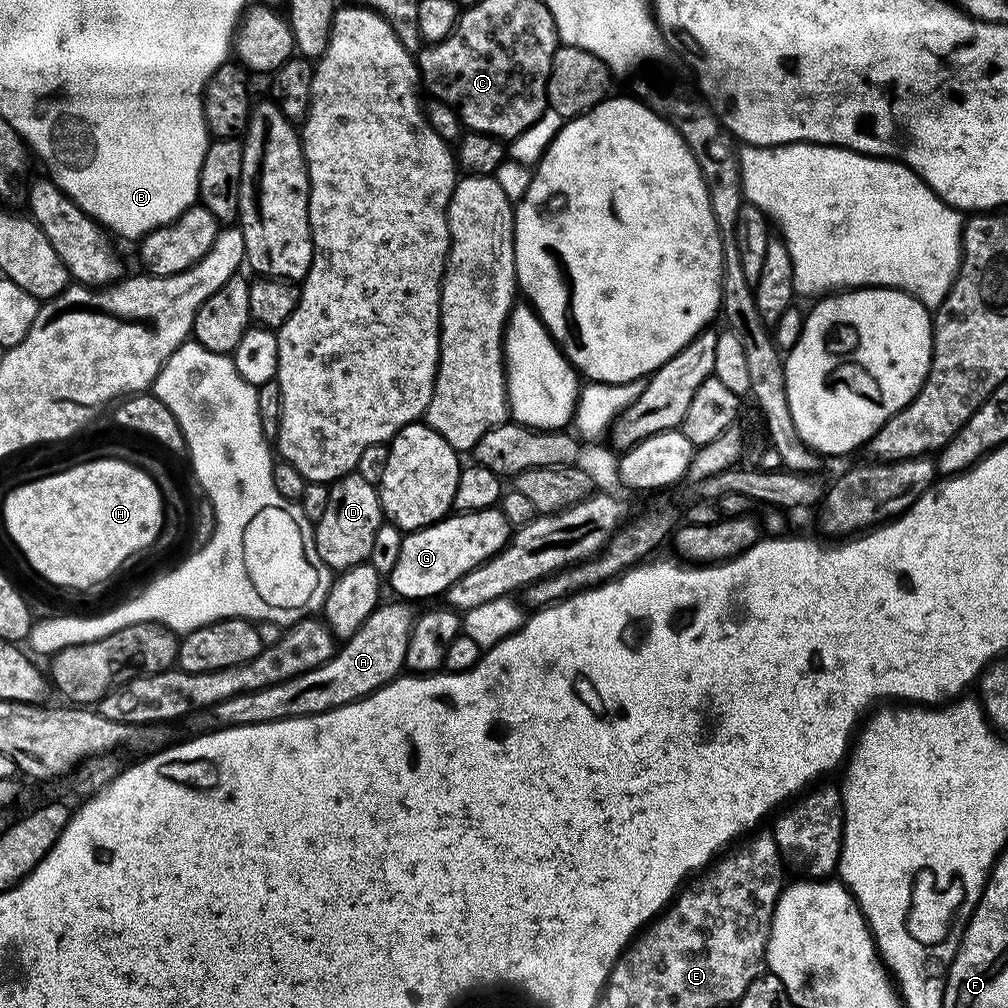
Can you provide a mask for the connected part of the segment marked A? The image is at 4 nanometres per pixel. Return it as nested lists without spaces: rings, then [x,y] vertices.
[[[387,602],[381,603],[374,611],[370,614],[370,618],[366,618],[366,622],[362,622],[362,626],[358,626],[358,630],[349,638],[349,640],[343,641],[337,647],[336,653],[329,660],[327,660],[322,666],[318,666],[314,670],[310,670],[306,674],[301,676],[295,676],[290,678],[286,682],[278,682],[274,686],[266,686],[266,690],[254,690],[250,694],[234,694],[234,698],[226,698],[222,702],[215,704],[210,709],[210,716],[212,716],[213,725],[219,726],[220,728],[241,728],[242,726],[250,726],[251,724],[273,724],[275,720],[292,720],[296,716],[317,716],[323,712],[329,712],[334,710],[338,706],[346,706],[350,702],[355,700],[361,700],[366,698],[371,692],[377,692],[382,686],[386,686],[391,680],[396,679],[397,676],[401,675],[402,669],[404,668],[404,659],[406,658],[406,646],[408,645],[408,639],[410,638],[410,630],[412,629],[412,621],[414,619],[414,612],[411,612],[409,605],[404,602],[396,602],[400,604],[387,604]]]

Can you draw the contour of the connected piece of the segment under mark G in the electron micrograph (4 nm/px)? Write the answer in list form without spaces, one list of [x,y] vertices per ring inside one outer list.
[[[499,507],[449,514],[429,528],[407,533],[401,542],[401,553],[390,575],[397,597],[405,601],[424,600],[427,596],[439,597],[462,574],[474,570],[490,557],[497,556],[510,539],[510,525]]]

